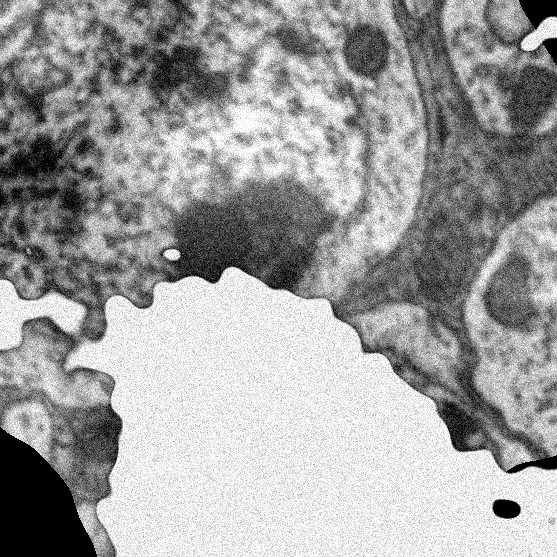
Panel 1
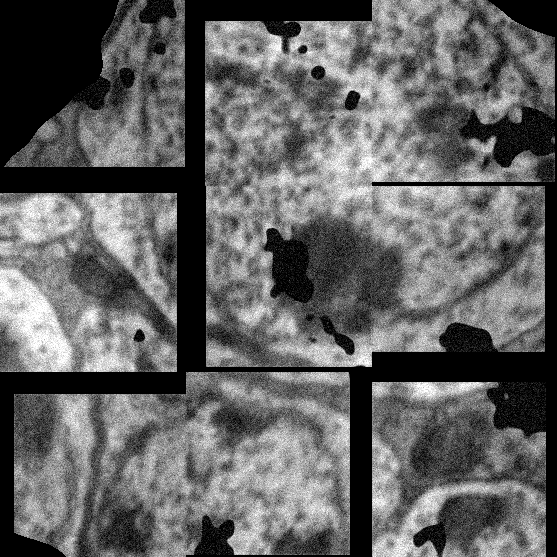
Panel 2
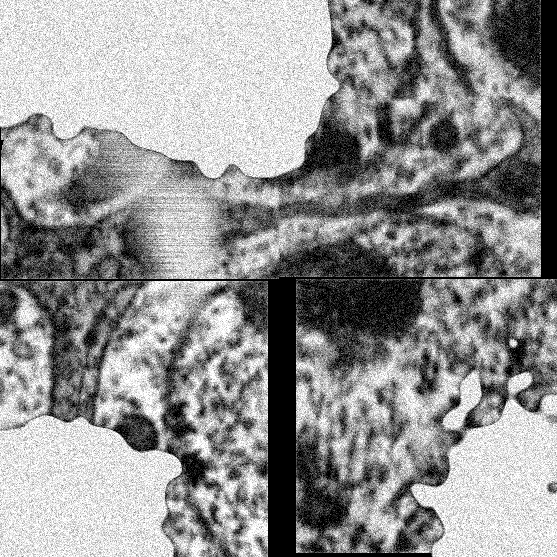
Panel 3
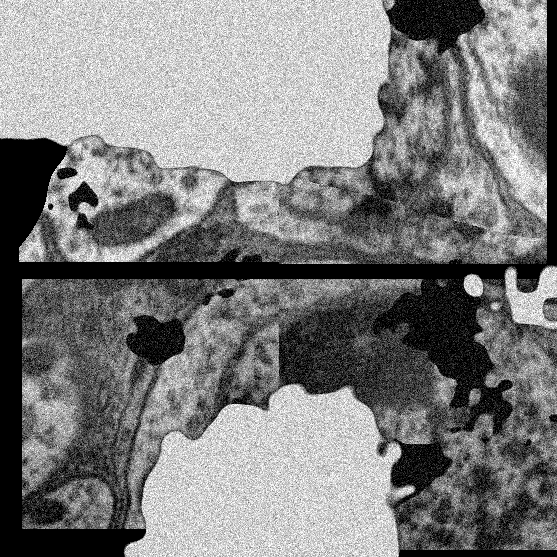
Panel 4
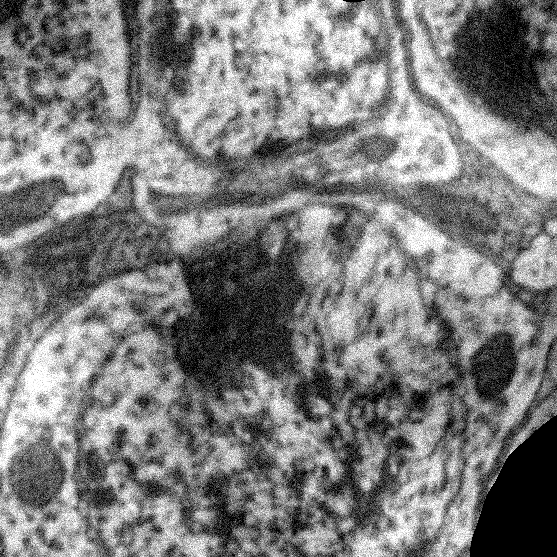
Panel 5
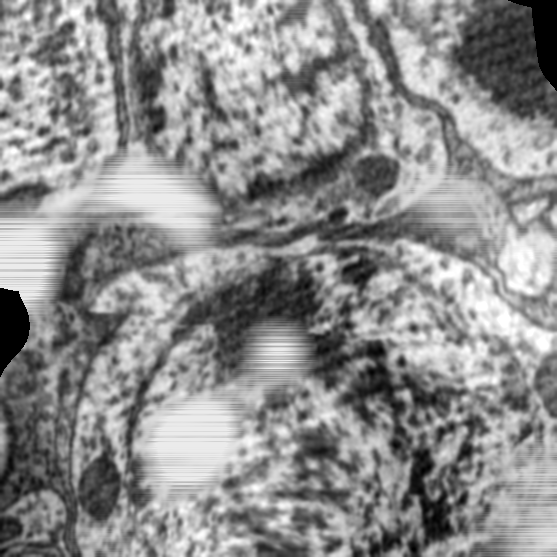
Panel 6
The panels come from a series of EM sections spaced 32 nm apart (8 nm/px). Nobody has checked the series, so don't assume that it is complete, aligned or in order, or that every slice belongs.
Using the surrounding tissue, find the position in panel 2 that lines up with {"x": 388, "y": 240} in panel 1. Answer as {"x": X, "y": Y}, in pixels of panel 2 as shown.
{"x": 423, "y": 389}

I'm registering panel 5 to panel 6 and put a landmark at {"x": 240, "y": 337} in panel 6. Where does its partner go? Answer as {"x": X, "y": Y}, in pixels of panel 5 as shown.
{"x": 203, "y": 347}

